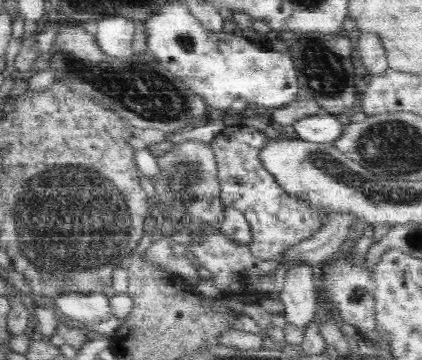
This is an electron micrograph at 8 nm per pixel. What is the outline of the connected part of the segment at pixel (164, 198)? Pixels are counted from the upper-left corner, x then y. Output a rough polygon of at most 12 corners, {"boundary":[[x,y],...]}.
{"boundary":[[187,140],[155,158],[147,179],[164,214],[221,222],[210,143]]}

